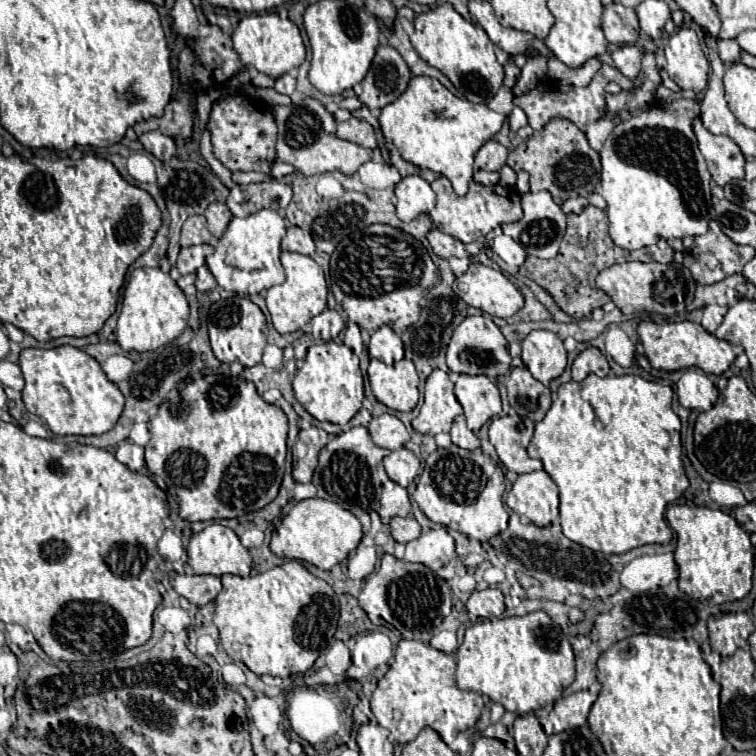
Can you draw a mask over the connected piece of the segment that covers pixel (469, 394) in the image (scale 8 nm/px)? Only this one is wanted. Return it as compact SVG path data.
M459 375L455 395L463 405L467 427L471 427L471 431L479 431L481 425L501 413L499 389L485 375Z

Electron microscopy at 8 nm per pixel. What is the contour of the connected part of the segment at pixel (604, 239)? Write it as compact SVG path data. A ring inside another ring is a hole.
M587 205L581 213L569 213L567 215L567 233L563 237L559 255L555 259L539 259L535 255L529 255L527 261L521 265L519 273L523 277L529 277L531 281L539 283L545 291L553 295L557 305L571 317L583 319L589 317L595 307L603 307L609 297L601 289L595 287L595 275L615 263L625 261L655 261L653 249L637 249L637 251L625 251L617 247L609 233L607 233L607 215L603 209L597 209L593 205Z

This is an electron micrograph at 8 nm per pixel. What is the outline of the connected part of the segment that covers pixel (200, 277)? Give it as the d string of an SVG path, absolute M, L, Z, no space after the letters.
M207 265L199 267L195 287L197 287L197 291L211 291L211 289L215 289L215 287L217 287L217 281L215 281L215 277L213 277L213 273L209 271L209 267L207 267Z

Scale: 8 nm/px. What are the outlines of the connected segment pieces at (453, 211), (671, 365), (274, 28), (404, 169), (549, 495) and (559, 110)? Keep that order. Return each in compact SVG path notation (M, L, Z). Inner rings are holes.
M439 177L437 181L431 183L435 195L437 195L437 205L433 211L429 211L431 221L435 223L435 227L455 239L459 239L461 243L471 243L477 241L479 237L485 237L489 231L501 227L501 223L511 223L511 221L519 221L523 217L523 209L521 209L521 195L515 189L505 189L499 183L493 187L485 187L481 183L477 183L475 179L471 181L469 193L465 197L459 197L453 187L451 181L447 177Z
M641 321L637 327L639 341L645 347L645 355L649 363L655 369L663 371L677 371L677 369L687 369L687 367L699 367L705 373L721 375L725 373L737 355L743 353L743 347L731 345L727 341L717 339L709 331L705 331L699 323L691 321L681 321L681 323L653 323L653 321Z
M277 13L245 15L233 33L233 47L239 53L243 65L255 67L259 73L265 73L273 79L289 73L293 67L301 67L305 61L305 43L297 25L289 19L281 19Z
M387 143L387 149L389 149L389 153L391 153L391 165L395 165L395 167L399 169L401 177L409 177L409 175L417 175L417 173L423 175L423 169L417 169L413 163L405 161L391 143Z
M545 471L525 473L513 483L507 505L537 527L547 527L559 517L559 489Z
M601 65L601 69L597 71L597 75L591 79L591 83L587 87L571 87L571 85L559 85L557 81L541 81L533 91L515 97L513 105L521 107L527 113L529 125L535 131L541 131L545 127L545 123L553 117L565 117L565 119L573 121L579 129L585 129L589 123L595 123L605 115L605 99L607 99L605 85L609 81L615 81L625 91L631 91L631 87L633 87L633 81L623 77L615 67Z

